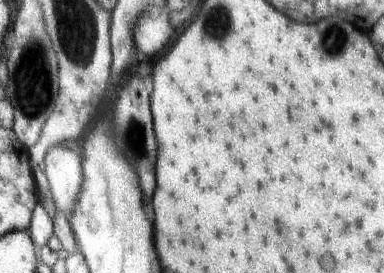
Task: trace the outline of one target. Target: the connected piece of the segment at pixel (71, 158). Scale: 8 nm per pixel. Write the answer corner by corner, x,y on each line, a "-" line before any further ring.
53,144
43,159
53,202
66,216
71,215
82,182
81,158
64,144

